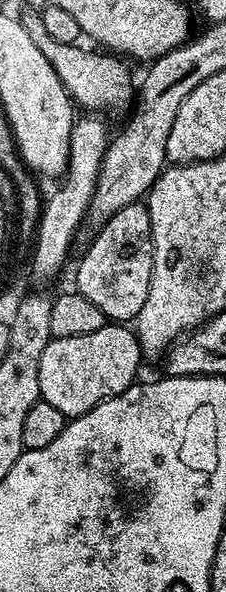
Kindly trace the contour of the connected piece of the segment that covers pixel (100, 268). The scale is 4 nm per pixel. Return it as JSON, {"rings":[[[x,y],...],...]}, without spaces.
{"rings":[[[143,202],[126,205],[126,209],[118,209],[110,221],[106,221],[103,227],[95,232],[92,244],[88,247],[88,252],[80,259],[80,264],[76,267],[75,290],[86,301],[98,305],[102,309],[105,320],[108,321],[132,321],[136,314],[142,309],[142,304],[146,301],[146,293],[150,293],[150,273],[154,265],[152,256],[152,234],[150,233],[150,213]]]}

